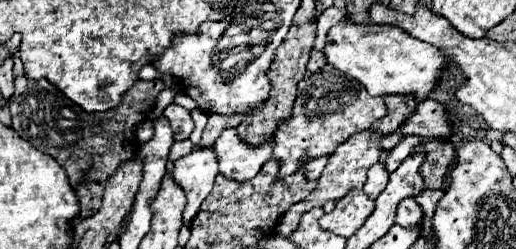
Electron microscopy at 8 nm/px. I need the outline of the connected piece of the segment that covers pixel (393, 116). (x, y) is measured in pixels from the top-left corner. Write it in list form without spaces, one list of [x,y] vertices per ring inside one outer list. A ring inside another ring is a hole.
[[[389,94],[385,96],[385,104],[387,104],[387,114],[377,120],[373,124],[375,130],[383,132],[385,136],[393,134],[405,120],[407,116],[415,110],[417,100],[413,100],[413,96],[397,96],[397,94]]]

